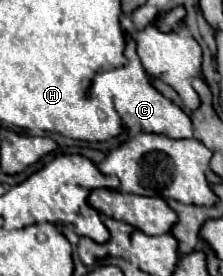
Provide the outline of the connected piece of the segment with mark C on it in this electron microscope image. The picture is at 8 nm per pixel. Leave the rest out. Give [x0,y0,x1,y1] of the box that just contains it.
[90,38,192,138]

